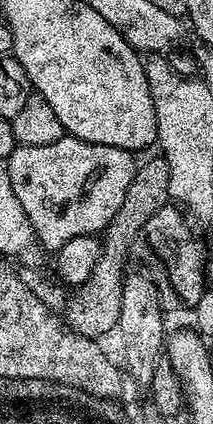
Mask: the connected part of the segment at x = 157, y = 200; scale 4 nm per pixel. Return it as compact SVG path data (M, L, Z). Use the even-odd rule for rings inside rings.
M154 154L150 160L141 160L135 170L135 178L131 178L131 186L127 186L127 194L123 198L123 206L115 210L115 218L105 227L103 239L101 240L101 253L99 262L87 278L76 289L73 301L69 304L69 309L63 312L64 319L73 331L101 338L104 332L113 332L119 322L119 310L121 309L121 299L123 298L123 286L127 275L125 263L129 260L129 251L133 248L133 243L142 239L148 219L161 207L170 203L169 199L169 179L171 170L167 170L167 162L164 156Z

